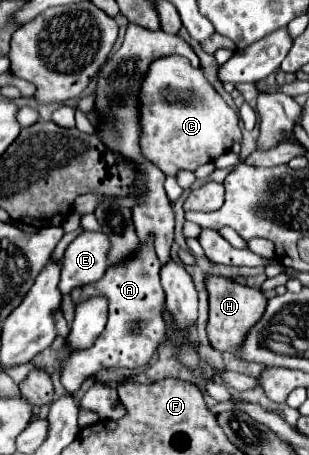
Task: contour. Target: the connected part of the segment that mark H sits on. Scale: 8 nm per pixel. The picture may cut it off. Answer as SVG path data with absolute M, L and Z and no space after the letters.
M207 275L205 287L209 293L209 321L207 321L207 337L213 349L217 351L235 351L245 339L247 331L257 323L267 307L267 299L259 289L251 289L237 281L219 275Z

